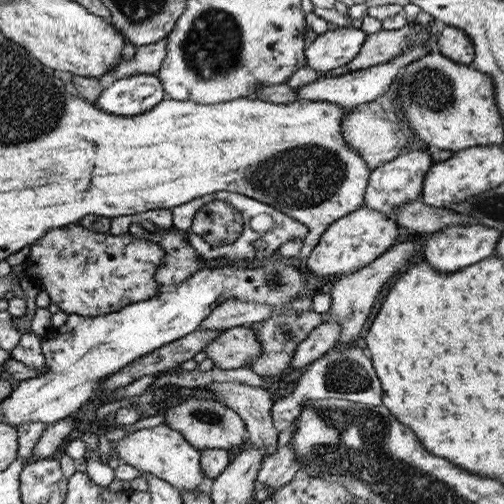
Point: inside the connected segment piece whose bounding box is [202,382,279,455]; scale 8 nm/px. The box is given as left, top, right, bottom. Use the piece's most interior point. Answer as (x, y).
(253, 404)

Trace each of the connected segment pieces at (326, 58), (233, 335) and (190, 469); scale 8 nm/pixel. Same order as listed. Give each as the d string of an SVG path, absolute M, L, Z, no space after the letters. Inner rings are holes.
M352 26L344 28L331 27L324 34L318 35L314 42L305 49L306 65L322 72L322 74L326 74L333 68L340 68L340 66L348 64L358 55L366 36L367 34L361 28L357 29Z
M243 325L223 330L203 351L214 362L214 367L232 370L250 366L254 359L260 357L262 346L256 340L256 332Z
M166 424L139 429L134 432L134 436L122 438L118 442L112 441L111 447L116 454L119 453L123 464L130 464L142 472L150 472L174 485L179 491L200 491L198 485L205 477L200 466L200 450L186 441L180 432Z

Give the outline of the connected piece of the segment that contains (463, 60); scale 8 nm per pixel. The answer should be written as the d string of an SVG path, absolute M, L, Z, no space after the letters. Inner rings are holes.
M442 26L436 51L458 64L470 65L474 61L474 44L470 36L458 28Z

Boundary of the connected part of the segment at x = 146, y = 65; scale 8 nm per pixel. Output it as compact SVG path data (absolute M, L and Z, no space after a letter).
M164 38L158 42L137 47L132 58L120 59L109 74L112 74L116 80L134 75L154 74L160 70L166 57L166 51L168 51L166 43L167 38Z

